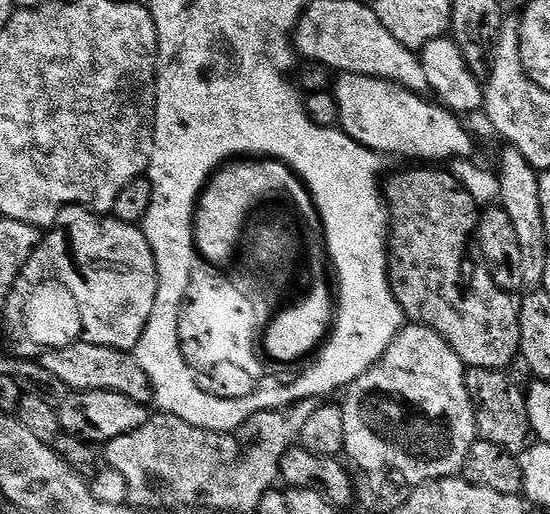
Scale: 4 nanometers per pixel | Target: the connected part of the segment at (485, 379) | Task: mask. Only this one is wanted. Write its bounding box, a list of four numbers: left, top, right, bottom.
[464,367,530,456]

